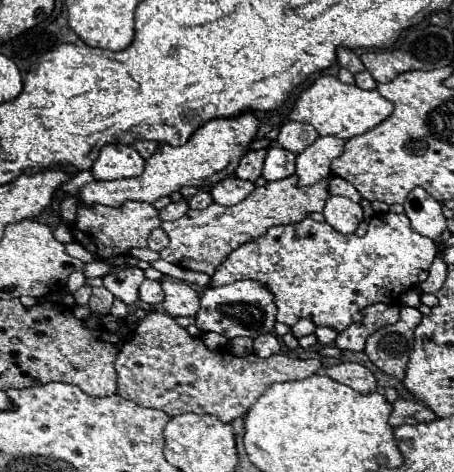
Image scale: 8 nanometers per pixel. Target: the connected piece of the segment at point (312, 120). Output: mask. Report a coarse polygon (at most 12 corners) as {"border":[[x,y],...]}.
{"border":[[322,75],[288,119],[318,135],[350,139],[374,129],[394,105]]}

